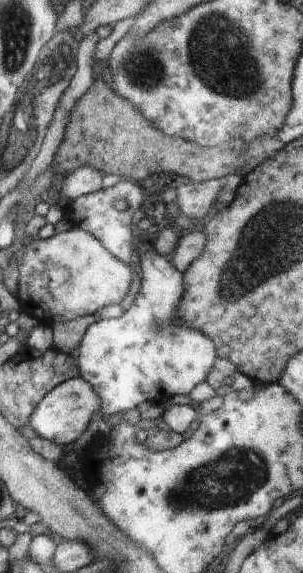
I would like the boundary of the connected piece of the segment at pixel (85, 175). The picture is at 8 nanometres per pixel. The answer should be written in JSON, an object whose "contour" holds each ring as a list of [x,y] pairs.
{"contour":[[[78,167],[64,176],[60,196],[72,200],[96,192],[102,189],[103,177],[92,167]]]}

